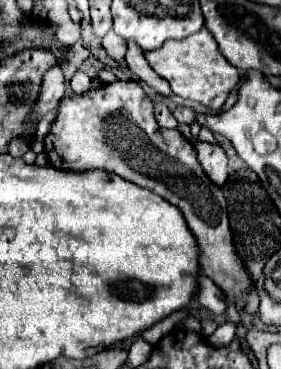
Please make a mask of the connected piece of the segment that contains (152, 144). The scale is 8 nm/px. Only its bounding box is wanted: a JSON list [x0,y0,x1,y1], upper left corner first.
[44,81,250,301]

